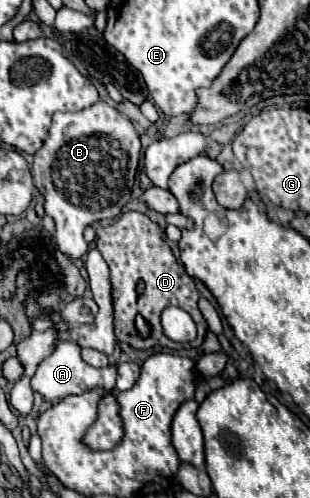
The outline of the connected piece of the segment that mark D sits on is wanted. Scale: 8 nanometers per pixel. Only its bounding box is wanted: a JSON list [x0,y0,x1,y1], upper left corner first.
[96,211,206,349]

